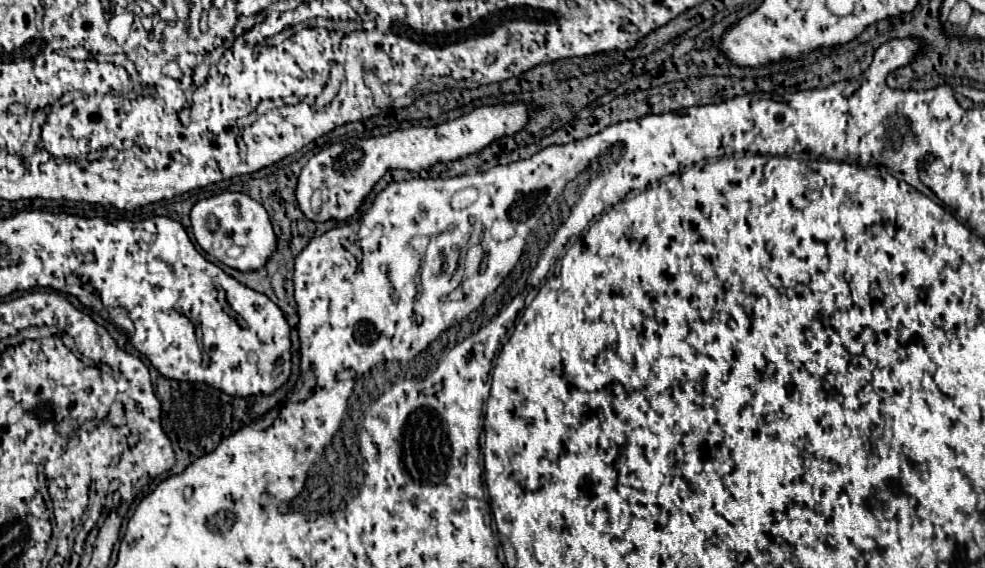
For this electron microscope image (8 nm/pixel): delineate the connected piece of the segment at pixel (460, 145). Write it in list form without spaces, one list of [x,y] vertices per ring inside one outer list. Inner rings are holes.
[[[499,104],[475,108],[471,114],[461,116],[453,122],[445,122],[435,128],[411,126],[407,130],[397,130],[387,136],[367,138],[367,140],[347,140],[341,144],[333,144],[319,154],[315,154],[299,174],[297,184],[297,202],[303,214],[313,222],[337,220],[343,222],[351,218],[363,200],[371,194],[377,180],[389,168],[405,168],[405,170],[423,170],[433,166],[435,162],[457,160],[467,154],[473,154],[497,138],[511,136],[521,130],[527,122],[529,108],[525,104]],[[313,200],[319,200],[319,210],[313,210]]]

